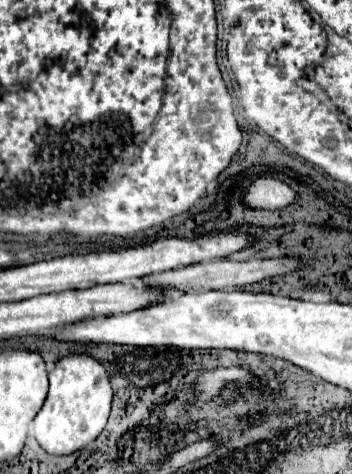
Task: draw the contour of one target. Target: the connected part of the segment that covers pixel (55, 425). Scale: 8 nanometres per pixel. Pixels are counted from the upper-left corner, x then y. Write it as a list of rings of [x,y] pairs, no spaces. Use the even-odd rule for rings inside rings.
[[[84,354],[60,358],[48,376],[48,396],[40,412],[34,416],[32,434],[48,454],[72,454],[88,446],[104,430],[114,396],[110,378],[100,360]]]

